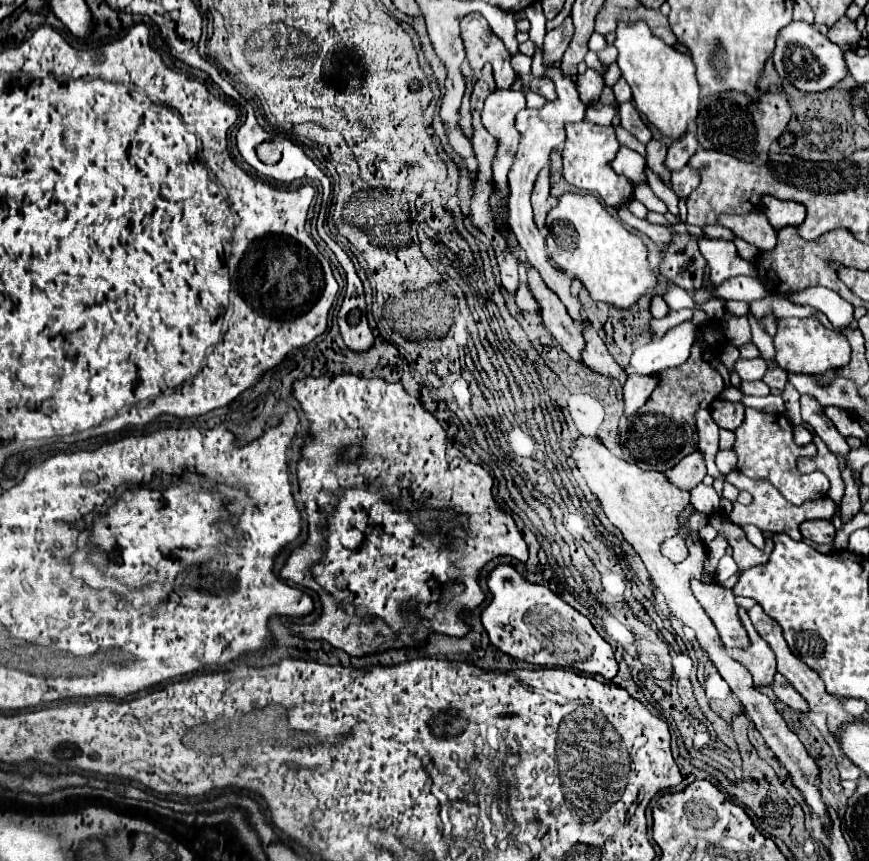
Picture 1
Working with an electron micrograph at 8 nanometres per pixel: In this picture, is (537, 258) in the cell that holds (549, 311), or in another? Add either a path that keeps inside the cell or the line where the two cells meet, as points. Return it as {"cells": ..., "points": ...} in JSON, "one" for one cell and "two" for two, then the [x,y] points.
{"cells":"two","points":[[527,262],[530,262],[538,270],[543,282],[560,298],[560,301],[566,306],[570,317],[577,324],[581,325]]}

